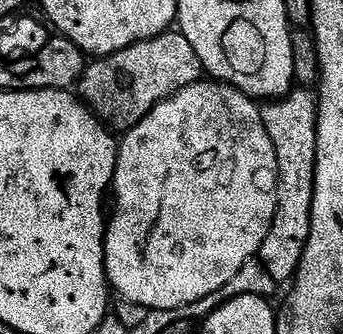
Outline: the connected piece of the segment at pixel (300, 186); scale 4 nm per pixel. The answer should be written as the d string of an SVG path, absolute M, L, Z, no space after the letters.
M293 89L281 99L265 102L260 107L266 133L274 141L274 153L278 157L278 205L274 213L274 225L259 253L260 264L274 277L277 285L291 284L300 267L306 241L310 237L312 206L314 205L314 173L318 157L318 99L311 90Z

